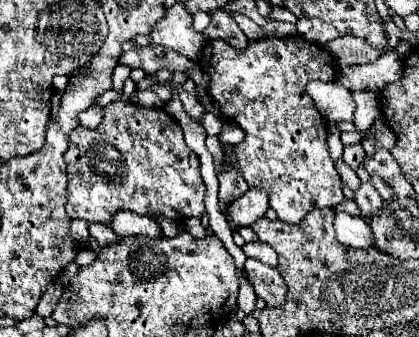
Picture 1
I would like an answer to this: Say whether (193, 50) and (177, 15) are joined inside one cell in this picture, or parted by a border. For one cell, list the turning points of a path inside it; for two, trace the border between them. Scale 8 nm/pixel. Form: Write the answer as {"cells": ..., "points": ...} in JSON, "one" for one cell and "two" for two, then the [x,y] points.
{"cells":"one","points":[[183,33]]}

